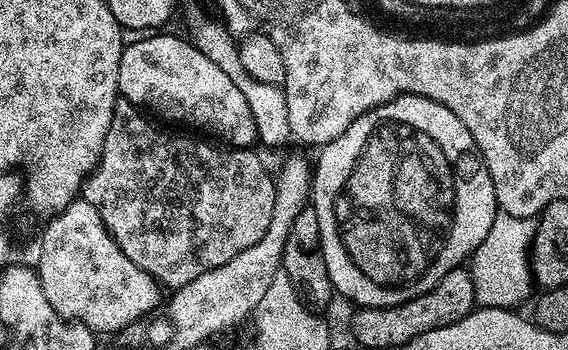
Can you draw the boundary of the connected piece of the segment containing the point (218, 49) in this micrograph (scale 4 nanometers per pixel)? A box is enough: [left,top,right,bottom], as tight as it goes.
[191,20,291,145]

